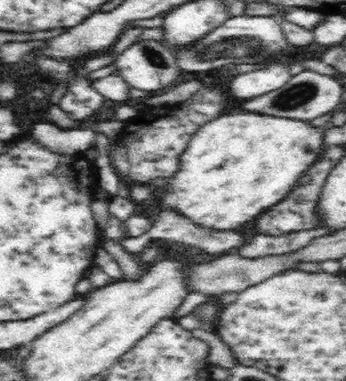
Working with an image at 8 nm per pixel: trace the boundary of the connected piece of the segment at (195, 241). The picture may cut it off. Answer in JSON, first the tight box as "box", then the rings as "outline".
{"box":[118,207,245,255],"outline":[[[170,207],[163,208],[157,213],[157,221],[153,223],[151,229],[149,229],[145,235],[139,235],[139,237],[124,235],[118,238],[121,246],[134,255],[137,255],[137,253],[140,254],[146,246],[151,245],[157,240],[186,247],[195,247],[195,249],[205,251],[205,253],[209,253],[209,255],[233,252],[235,249],[245,244],[244,236],[233,230],[218,231],[203,227],[200,223],[193,221],[190,217],[183,215],[176,209],[170,209]]]}

